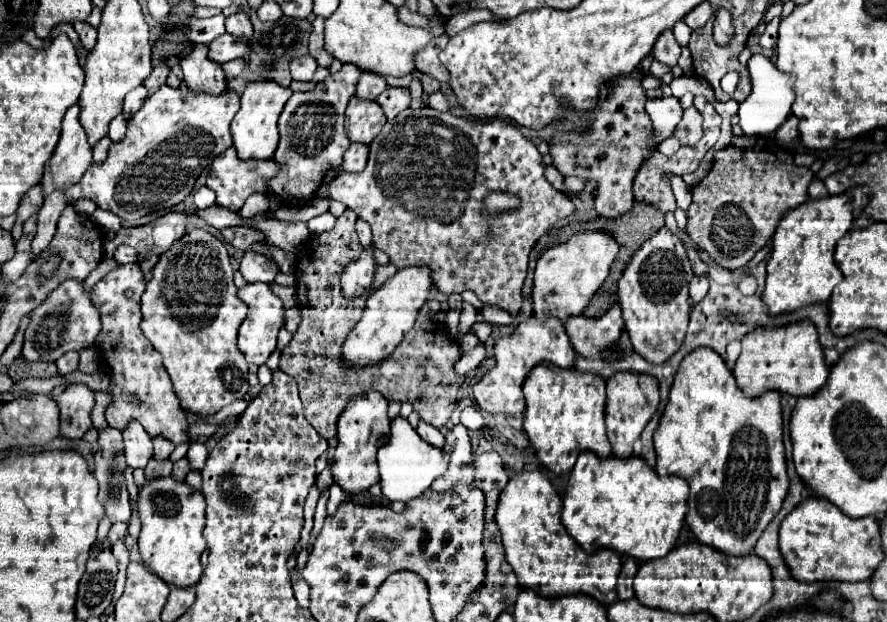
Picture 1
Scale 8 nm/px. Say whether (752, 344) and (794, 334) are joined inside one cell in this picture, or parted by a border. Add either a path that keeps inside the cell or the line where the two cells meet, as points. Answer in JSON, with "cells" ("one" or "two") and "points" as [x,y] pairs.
{"cells":"one","points":[[756,347],[781,354]]}

